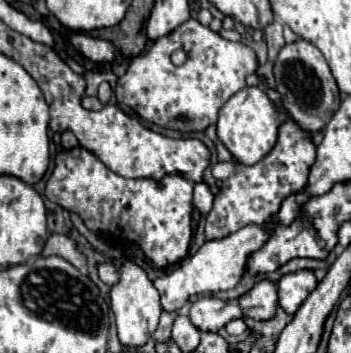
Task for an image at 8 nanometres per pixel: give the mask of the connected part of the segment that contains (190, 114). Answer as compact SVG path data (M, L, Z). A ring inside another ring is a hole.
M187 20L183 26L175 28L167 36L161 36L159 40L149 44L149 48L145 52L141 52L139 56L133 56L129 60L120 60L124 58L116 52L115 46L101 38L93 38L93 36L87 36L81 32L73 32L69 36L69 42L73 44L73 48L77 52L81 52L85 58L94 63L101 63L102 60L110 60L114 64L127 62L127 72L119 80L117 90L115 90L119 104L123 102L125 106L133 108L147 122L153 122L161 128L173 128L173 130L181 132L202 132L209 124L215 124L221 106L235 92L243 90L245 88L245 76L253 74L253 70L257 70L257 58L249 46L245 46L243 42L229 42L229 40L221 38L217 32L211 32L207 26L201 26L197 20ZM177 48L185 50L185 54L187 54L187 62L183 66L173 66L173 62L169 58L171 52Z

